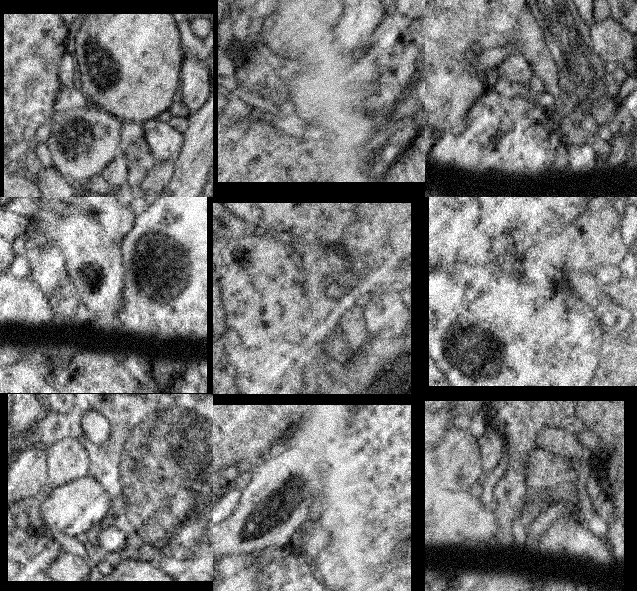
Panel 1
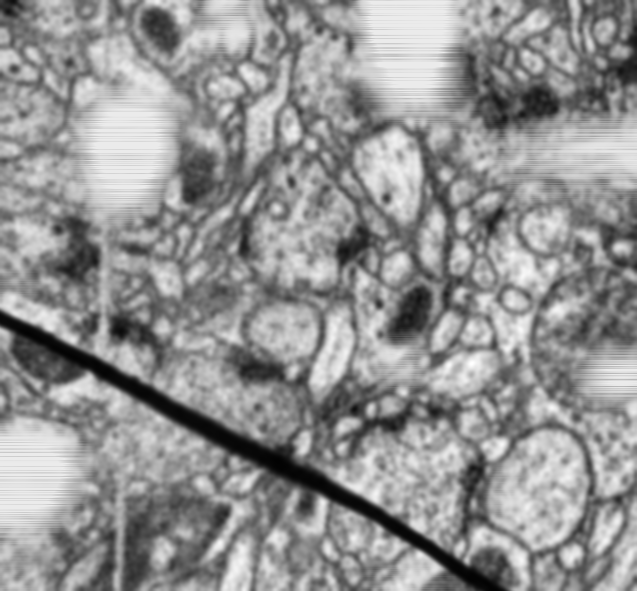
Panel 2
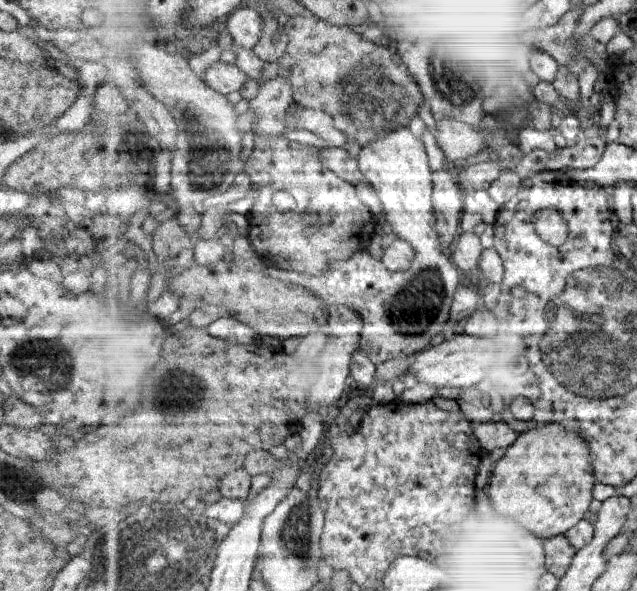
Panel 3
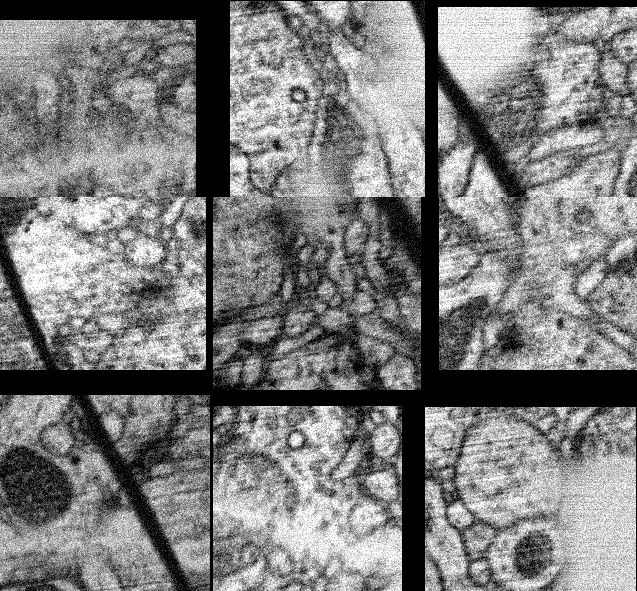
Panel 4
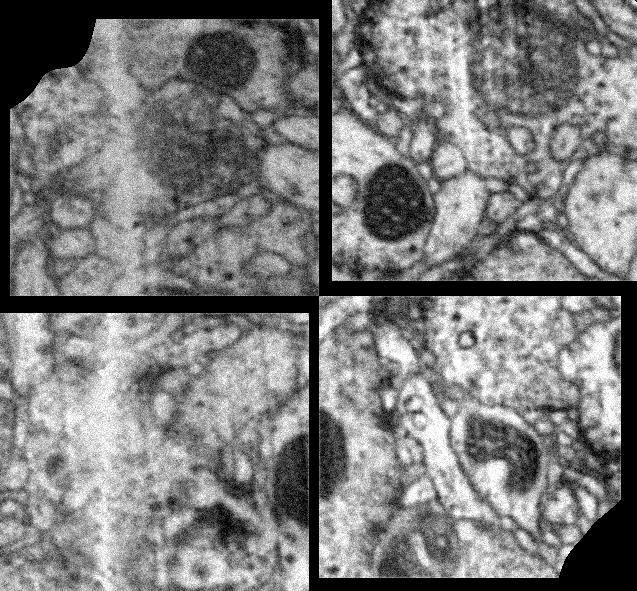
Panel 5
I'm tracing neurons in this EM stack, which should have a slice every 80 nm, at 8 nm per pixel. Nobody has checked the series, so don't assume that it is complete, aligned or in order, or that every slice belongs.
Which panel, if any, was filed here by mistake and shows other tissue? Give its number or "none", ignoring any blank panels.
none

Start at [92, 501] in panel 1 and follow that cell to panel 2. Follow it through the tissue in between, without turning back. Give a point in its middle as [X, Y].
[465, 374]

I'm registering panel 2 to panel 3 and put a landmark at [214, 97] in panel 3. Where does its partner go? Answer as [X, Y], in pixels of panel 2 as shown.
[210, 105]

